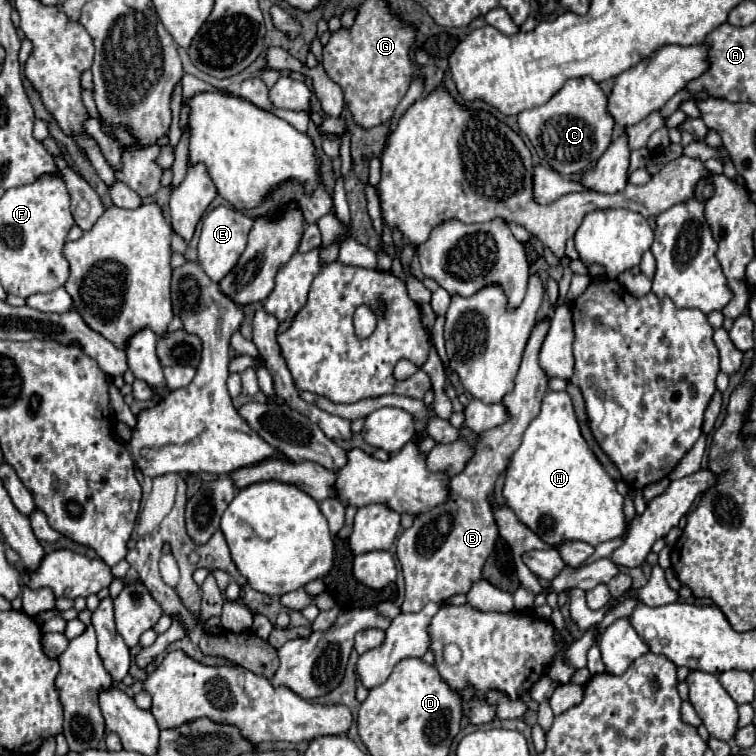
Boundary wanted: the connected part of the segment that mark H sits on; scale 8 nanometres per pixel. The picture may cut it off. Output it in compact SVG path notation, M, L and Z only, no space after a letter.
M549 391L543 397L541 413L511 457L503 497L517 519L553 547L567 541L599 545L625 533L623 495L585 443L567 391Z

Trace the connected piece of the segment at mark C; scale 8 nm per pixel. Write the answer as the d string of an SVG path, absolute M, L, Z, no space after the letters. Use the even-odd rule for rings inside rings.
M591 77L569 79L545 105L519 113L521 133L529 137L541 161L561 175L593 167L611 143L613 125L611 115L607 115L607 95Z

